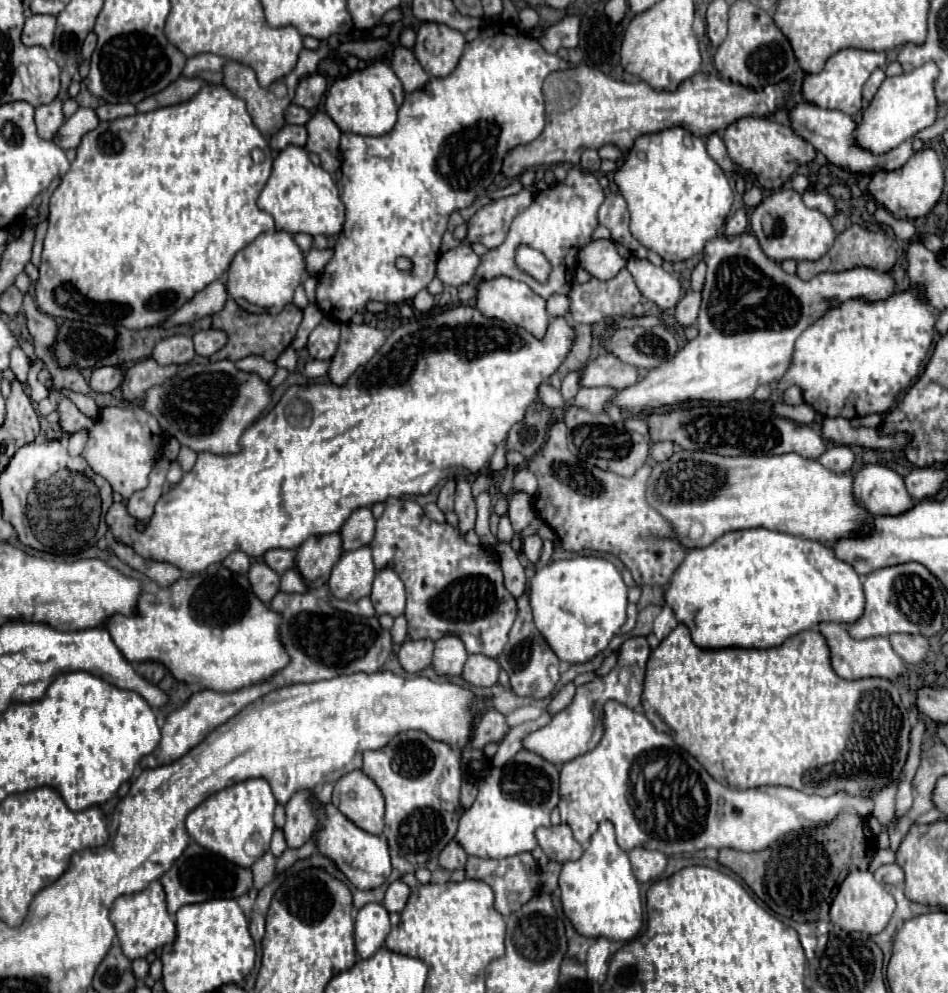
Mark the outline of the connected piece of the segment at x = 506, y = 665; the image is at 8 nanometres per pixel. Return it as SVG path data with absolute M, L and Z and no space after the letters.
M523 593L523 597L517 599L517 605L519 605L519 613L517 613L515 625L509 633L509 643L503 649L503 653L499 655L499 663L509 673L509 683L519 697L543 699L543 697L551 695L551 691L555 689L555 685L559 681L559 659L551 651L551 647L547 645L547 641L543 639L543 635L537 631L537 627L533 623L529 595Z

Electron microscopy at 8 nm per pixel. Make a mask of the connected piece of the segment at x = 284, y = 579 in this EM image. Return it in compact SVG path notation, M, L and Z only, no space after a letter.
M289 569L287 573L281 575L281 589L287 593L305 593L309 587L295 569Z

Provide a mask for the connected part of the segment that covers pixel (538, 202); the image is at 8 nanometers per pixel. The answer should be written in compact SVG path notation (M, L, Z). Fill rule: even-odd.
M569 169L567 179L561 185L553 185L553 189L539 191L533 197L533 203L513 219L507 239L497 249L489 249L481 257L481 265L475 273L477 279L493 279L493 277L505 275L511 279L525 281L535 293L539 293L545 299L555 293L567 295L573 285L577 255L591 241L591 233L597 227L597 209L603 203L603 199L605 199L605 193L595 175L585 173L583 169ZM519 245L533 247L549 259L551 273L547 283L541 285L539 281L535 281L533 277L529 277L517 267L515 251Z

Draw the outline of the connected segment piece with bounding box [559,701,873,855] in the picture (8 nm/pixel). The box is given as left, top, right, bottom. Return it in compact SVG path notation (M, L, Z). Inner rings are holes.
M609 701L605 705L603 725L605 735L599 745L561 767L561 821L571 827L581 845L589 843L601 821L611 821L623 851L631 851L635 847L657 849L665 855L681 851L691 853L707 847L761 851L789 831L825 827L845 807L853 807L863 817L873 811L871 795L839 791L831 797L819 797L805 795L783 785L753 787L747 791L725 787L711 779L695 757L677 747L671 735L655 731L645 715L617 701ZM635 761L645 767L645 775L637 779L647 783L643 785L645 789L633 789L631 767ZM651 761L655 761L655 769Z

